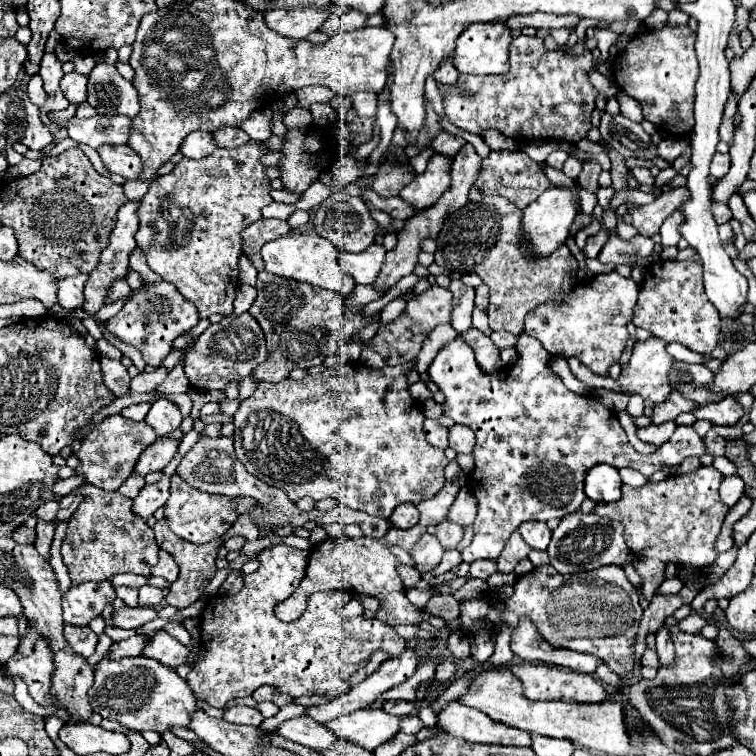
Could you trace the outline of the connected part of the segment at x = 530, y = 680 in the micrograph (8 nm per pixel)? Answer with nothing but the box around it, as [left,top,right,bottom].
[511,663,607,703]

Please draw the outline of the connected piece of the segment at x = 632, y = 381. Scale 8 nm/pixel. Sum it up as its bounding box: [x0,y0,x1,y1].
[617,337,673,403]

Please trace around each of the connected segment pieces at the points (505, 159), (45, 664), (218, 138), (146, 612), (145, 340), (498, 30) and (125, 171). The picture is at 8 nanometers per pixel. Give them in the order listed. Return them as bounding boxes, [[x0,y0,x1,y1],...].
[[469,151,555,209],[5,639,51,707],[213,127,249,149],[111,607,157,629],[107,283,199,365],[453,21,511,75],[97,145,139,179]]

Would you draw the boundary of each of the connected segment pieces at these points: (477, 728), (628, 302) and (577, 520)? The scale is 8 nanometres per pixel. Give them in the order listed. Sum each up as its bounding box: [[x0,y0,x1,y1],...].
[[439,701,531,747],[525,271,639,375],[547,513,633,575]]

